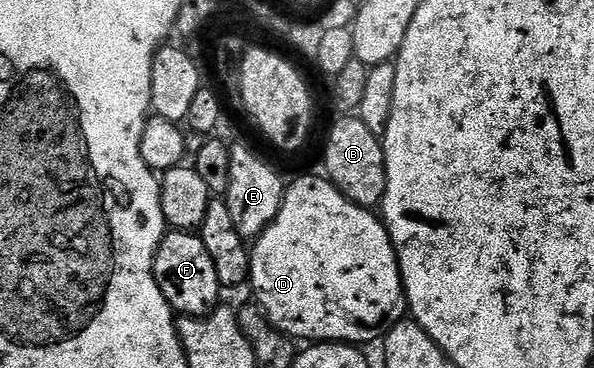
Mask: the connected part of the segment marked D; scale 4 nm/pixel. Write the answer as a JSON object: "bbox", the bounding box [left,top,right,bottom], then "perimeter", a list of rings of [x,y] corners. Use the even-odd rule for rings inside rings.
{"bbox":[249,176,409,346],"perimeter":[[[303,176],[300,180],[293,181],[292,184],[290,181],[286,185],[277,218],[273,218],[270,226],[259,235],[258,240],[254,241],[253,247],[250,249],[251,275],[249,277],[249,288],[255,291],[254,303],[262,308],[263,313],[267,315],[267,319],[271,321],[275,328],[296,341],[342,342],[352,346],[364,346],[363,344],[371,344],[374,340],[375,343],[382,341],[391,325],[399,323],[409,312],[407,296],[403,293],[403,279],[399,273],[399,263],[395,257],[395,247],[391,245],[391,236],[387,232],[387,225],[374,211],[357,206],[352,200],[345,199],[336,190],[330,179],[320,176]]]}

